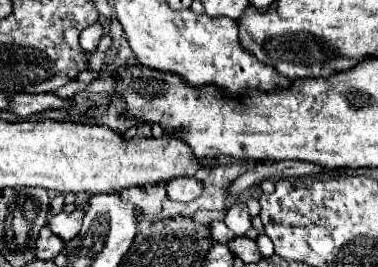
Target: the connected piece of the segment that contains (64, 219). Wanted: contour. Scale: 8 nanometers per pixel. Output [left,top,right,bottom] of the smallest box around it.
[48,208,84,242]

